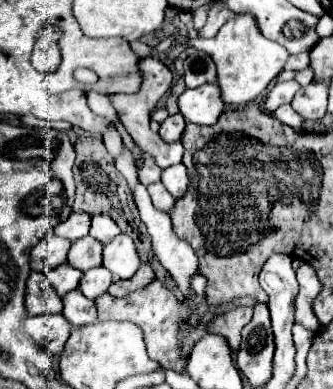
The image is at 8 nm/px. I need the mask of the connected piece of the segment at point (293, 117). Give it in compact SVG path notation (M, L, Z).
M281 105L281 107L275 111L275 117L277 117L281 123L293 127L297 133L303 133L303 131L305 131L305 127L303 127L303 125L305 125L305 119L299 117L299 113L295 113L291 105Z

